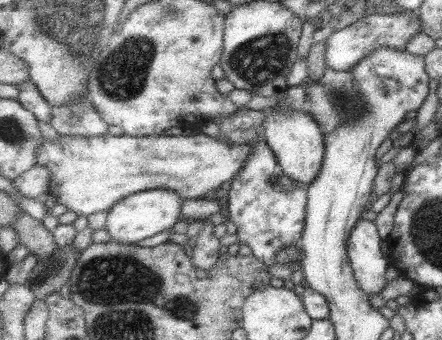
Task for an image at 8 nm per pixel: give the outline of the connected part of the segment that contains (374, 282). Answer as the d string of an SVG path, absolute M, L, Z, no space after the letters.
M358 219L346 244L346 255L357 286L367 295L378 294L387 281L384 271L388 261L382 256L382 240L373 221Z

